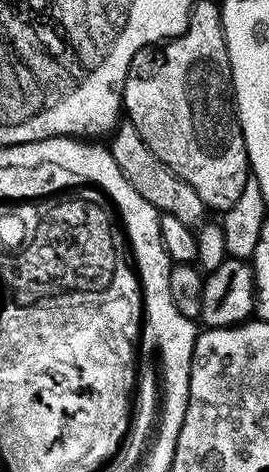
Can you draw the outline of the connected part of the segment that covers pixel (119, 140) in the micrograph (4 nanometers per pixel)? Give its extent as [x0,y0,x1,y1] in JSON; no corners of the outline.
[109,122,205,229]

